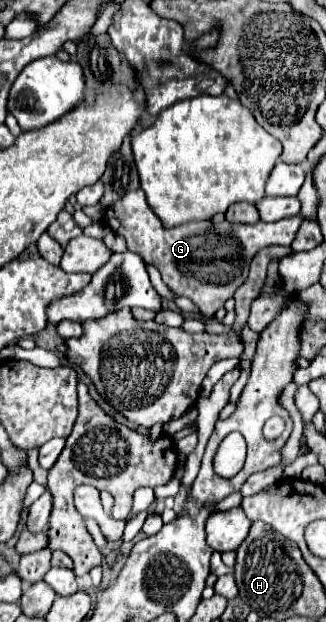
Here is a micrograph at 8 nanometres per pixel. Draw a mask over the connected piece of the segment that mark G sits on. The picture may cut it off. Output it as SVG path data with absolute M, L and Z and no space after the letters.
M141 189L125 193L115 205L105 211L105 223L119 235L125 237L129 251L143 257L147 265L155 265L161 271L163 283L177 295L189 297L203 317L215 317L217 309L233 297L235 289L245 283L251 259L269 245L291 245L301 217L281 219L277 223L257 221L253 225L239 223L209 223L193 221L173 229L165 229L153 209L147 205Z

